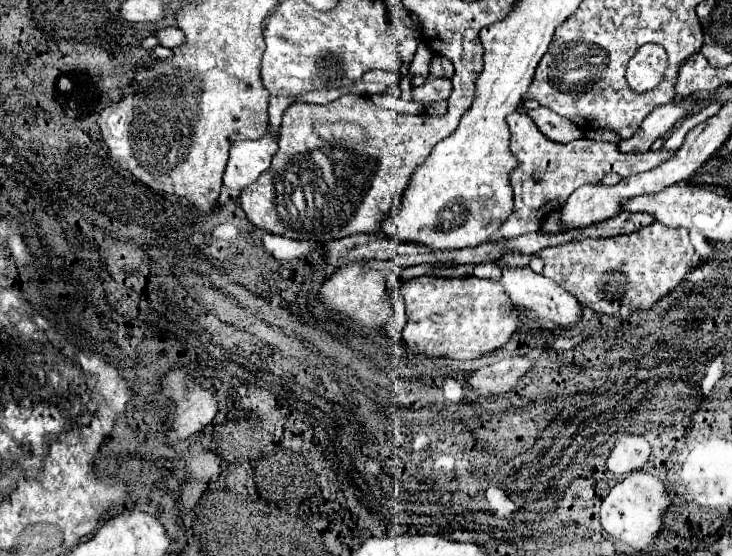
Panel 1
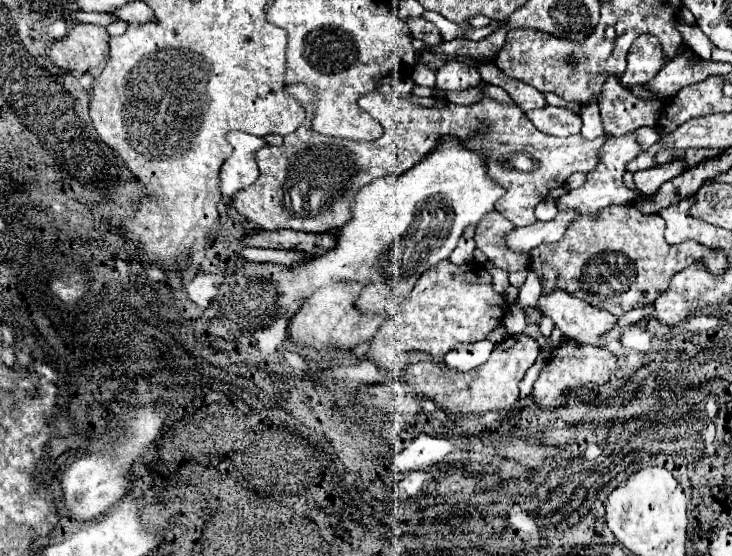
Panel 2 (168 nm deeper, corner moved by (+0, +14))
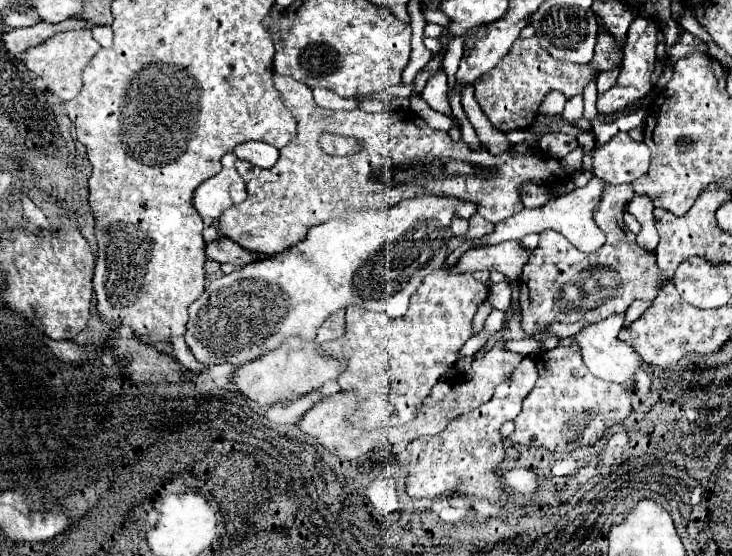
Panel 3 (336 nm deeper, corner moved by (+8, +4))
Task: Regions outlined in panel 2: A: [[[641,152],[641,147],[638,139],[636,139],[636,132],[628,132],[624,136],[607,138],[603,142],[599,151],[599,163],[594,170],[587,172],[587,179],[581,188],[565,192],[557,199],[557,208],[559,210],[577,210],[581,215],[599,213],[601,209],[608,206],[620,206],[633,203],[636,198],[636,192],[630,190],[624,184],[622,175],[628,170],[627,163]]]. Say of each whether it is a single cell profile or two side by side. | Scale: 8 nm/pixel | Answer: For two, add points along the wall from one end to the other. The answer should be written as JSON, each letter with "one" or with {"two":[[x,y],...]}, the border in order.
{"A":"one"}

